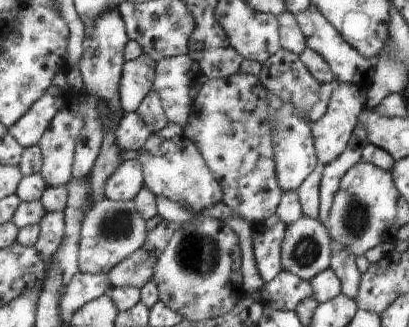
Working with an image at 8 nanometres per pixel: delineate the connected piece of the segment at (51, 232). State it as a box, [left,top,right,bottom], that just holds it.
[34,211,65,265]

